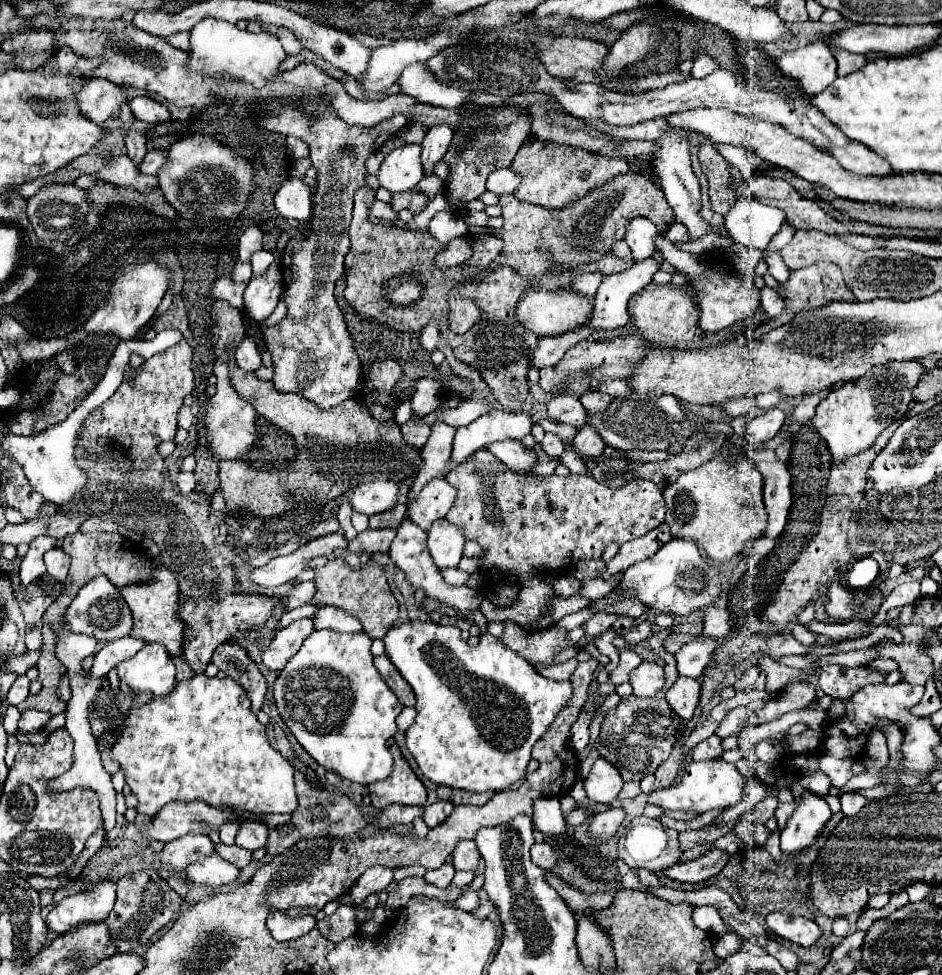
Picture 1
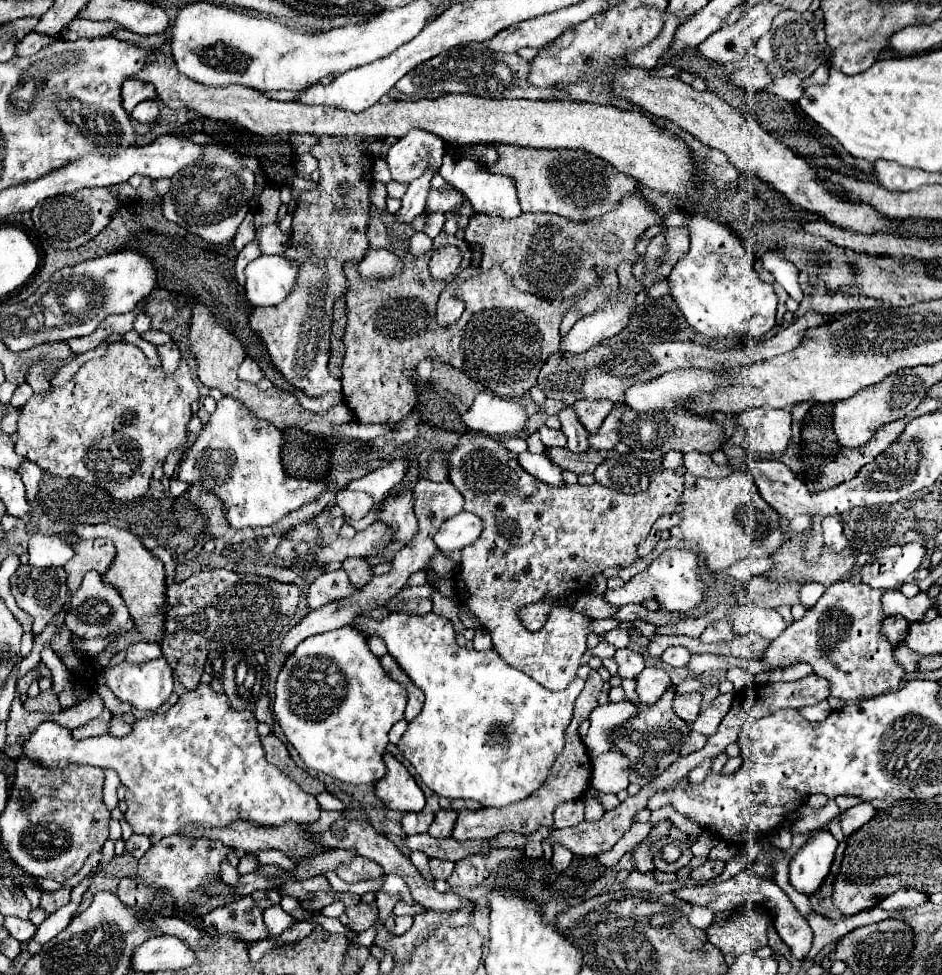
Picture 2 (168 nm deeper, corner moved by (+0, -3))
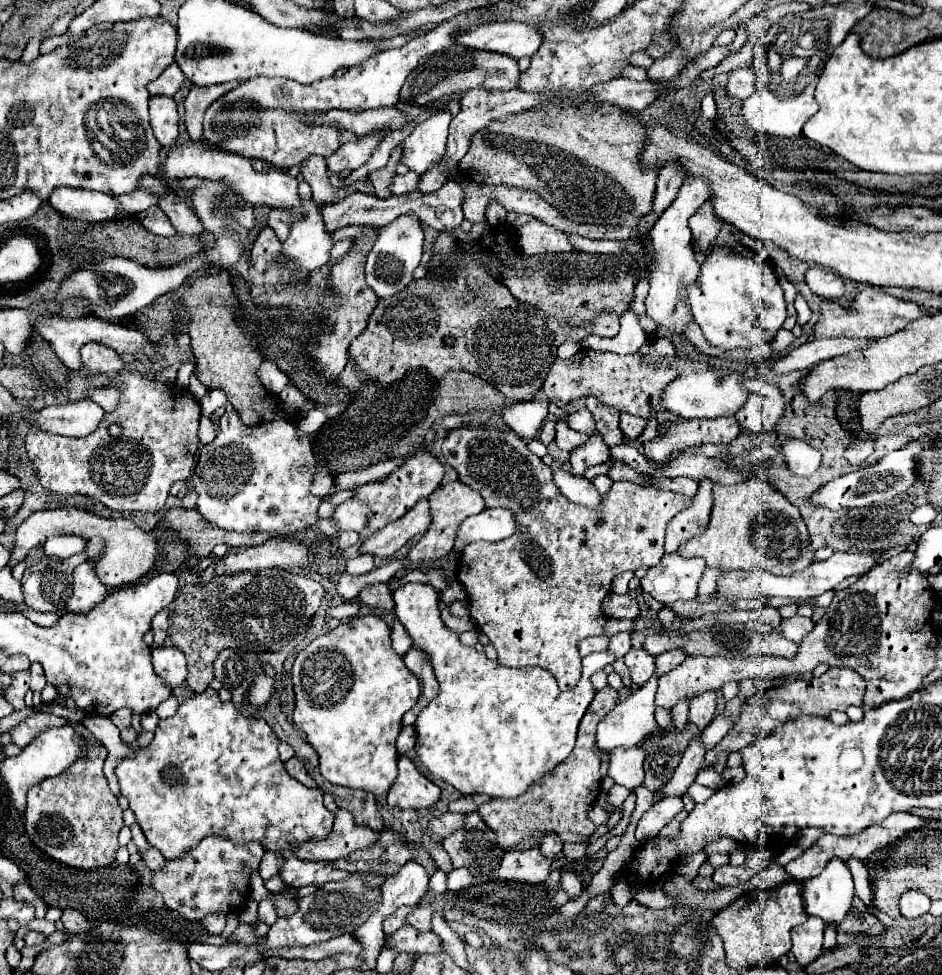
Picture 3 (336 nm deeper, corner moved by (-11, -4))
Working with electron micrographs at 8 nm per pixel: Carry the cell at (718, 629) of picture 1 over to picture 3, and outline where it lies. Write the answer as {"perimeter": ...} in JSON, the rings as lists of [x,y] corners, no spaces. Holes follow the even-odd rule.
{"perimeter":[[[792,617],[792,619],[784,619],[782,627],[778,629],[778,633],[782,633],[786,639],[790,641],[800,641],[800,637],[804,637],[806,633],[810,633],[810,629],[814,627],[814,623],[806,617]]]}

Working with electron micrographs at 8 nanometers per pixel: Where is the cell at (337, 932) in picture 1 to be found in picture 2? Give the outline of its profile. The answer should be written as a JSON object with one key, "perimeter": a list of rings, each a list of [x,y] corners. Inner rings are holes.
{"perimeter":[[[357,904],[353,908],[347,908],[343,914],[341,914],[341,924],[347,926],[349,930],[353,932],[363,932],[367,928],[373,926],[377,918],[377,906],[375,904]]]}

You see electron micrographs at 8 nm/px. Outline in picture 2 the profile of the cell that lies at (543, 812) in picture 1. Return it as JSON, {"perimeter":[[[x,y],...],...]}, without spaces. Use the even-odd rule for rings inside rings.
{"perimeter":[[[553,844],[553,858],[551,858],[551,862],[553,862],[553,866],[555,866],[557,872],[567,870],[569,864],[571,864],[571,860],[573,860],[573,854],[569,850],[565,850],[563,844]]]}

